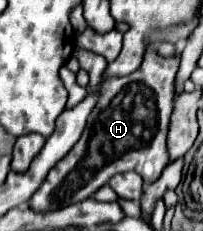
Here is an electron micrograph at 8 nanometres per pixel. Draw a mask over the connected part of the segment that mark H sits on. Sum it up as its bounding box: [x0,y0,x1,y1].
[29,46,179,212]

